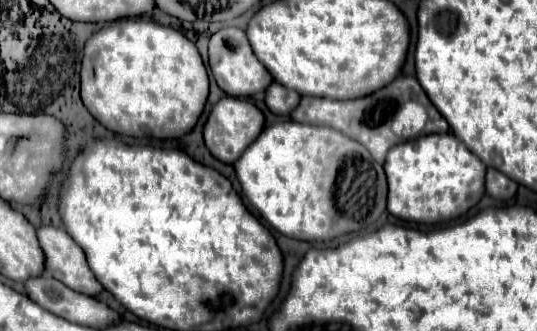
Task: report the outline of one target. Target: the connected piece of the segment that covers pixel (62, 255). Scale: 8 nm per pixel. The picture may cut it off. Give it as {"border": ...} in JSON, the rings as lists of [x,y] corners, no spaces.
{"border":[[[42,226],[38,228],[38,240],[46,254],[46,272],[88,296],[98,296],[104,288],[92,274],[84,250],[66,234],[64,228]]]}

